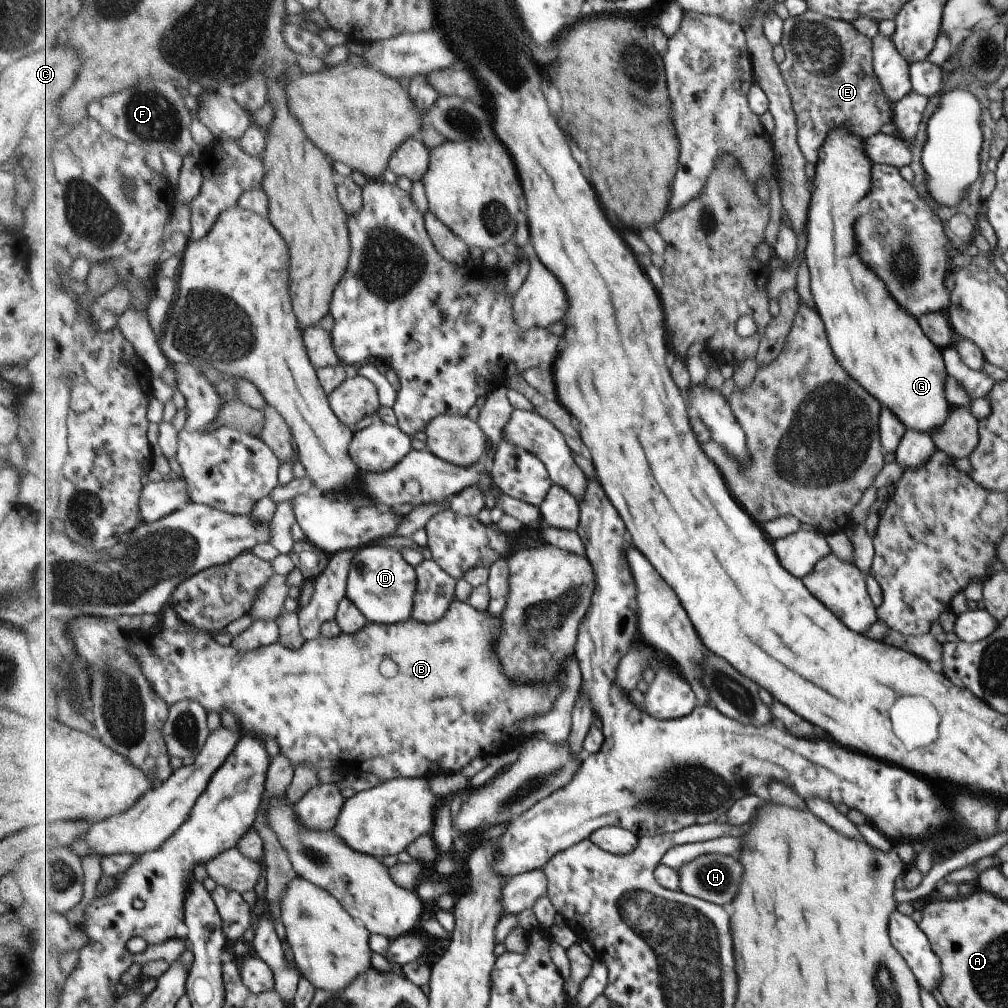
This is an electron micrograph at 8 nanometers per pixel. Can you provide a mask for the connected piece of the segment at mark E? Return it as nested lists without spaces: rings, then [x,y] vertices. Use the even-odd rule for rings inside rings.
[[[806,10],[801,16],[790,16],[785,20],[781,45],[787,50],[787,60],[781,64],[781,72],[791,93],[793,108],[798,118],[798,143],[805,162],[817,164],[821,157],[823,140],[826,140],[827,134],[835,128],[847,128],[851,134],[863,139],[873,134],[884,134],[879,130],[883,124],[891,122],[891,104],[883,96],[879,82],[873,74],[870,38],[859,34],[847,21]]]

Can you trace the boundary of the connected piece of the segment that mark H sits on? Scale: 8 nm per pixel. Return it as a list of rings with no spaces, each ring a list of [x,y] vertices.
[[[709,853],[698,856],[679,870],[681,891],[717,904],[733,902],[743,866],[733,856]]]

